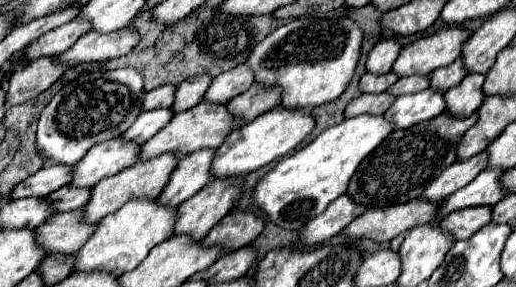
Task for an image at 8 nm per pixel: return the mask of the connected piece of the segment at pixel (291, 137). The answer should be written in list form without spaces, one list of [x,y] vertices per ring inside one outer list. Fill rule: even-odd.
[[[273,108],[261,116],[257,116],[247,126],[241,126],[239,130],[233,130],[229,138],[223,142],[223,146],[217,150],[217,156],[213,160],[213,176],[215,178],[227,178],[237,174],[249,174],[277,158],[283,158],[291,150],[295,150],[313,130],[315,118],[311,112],[303,108]]]

